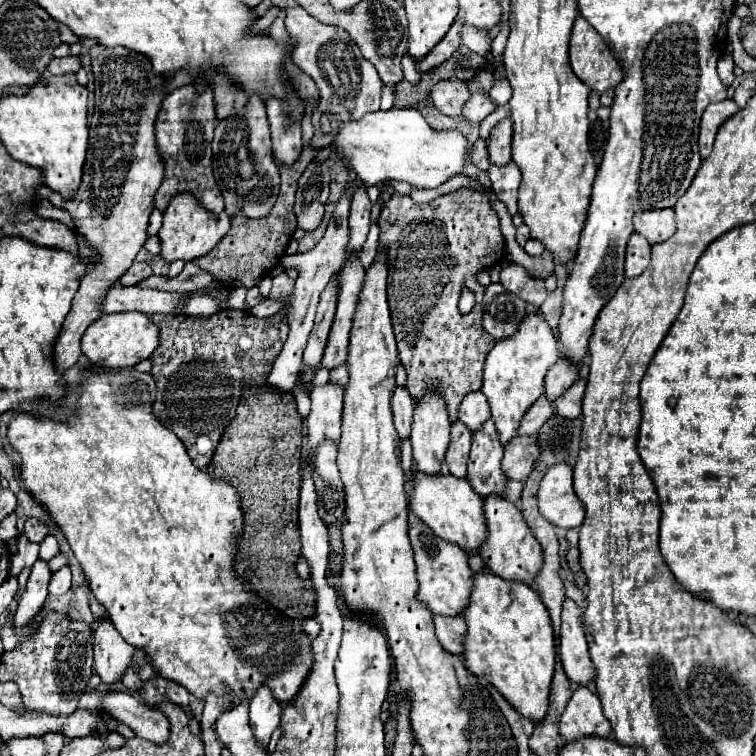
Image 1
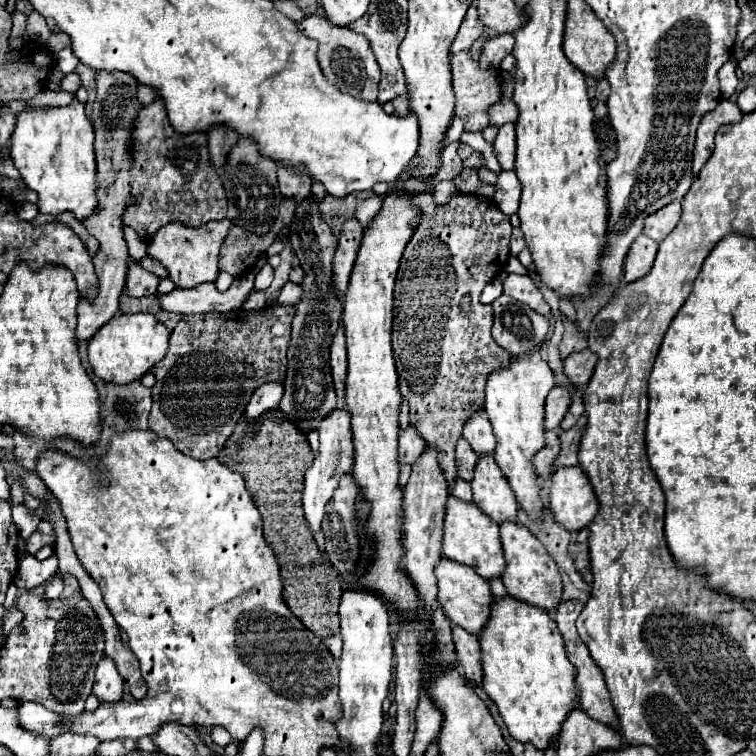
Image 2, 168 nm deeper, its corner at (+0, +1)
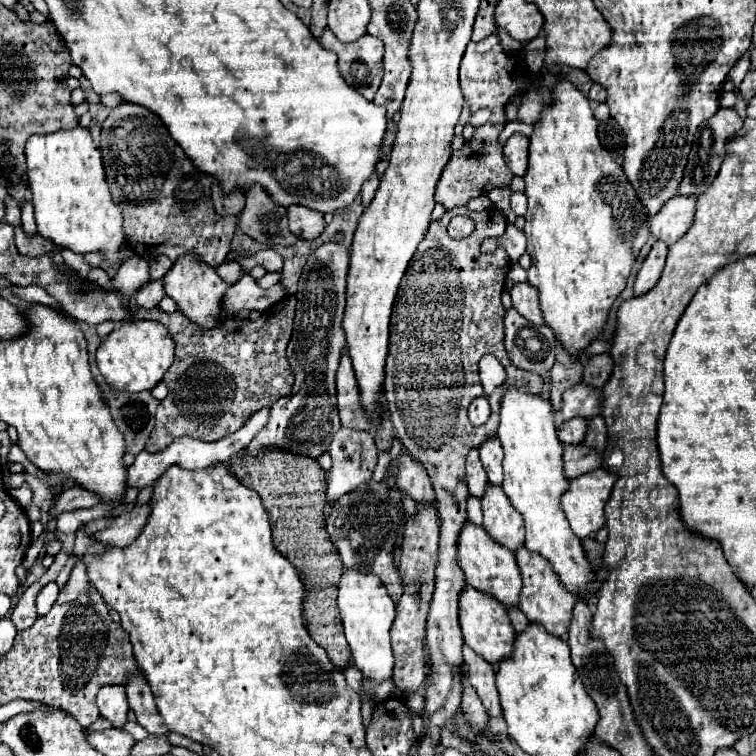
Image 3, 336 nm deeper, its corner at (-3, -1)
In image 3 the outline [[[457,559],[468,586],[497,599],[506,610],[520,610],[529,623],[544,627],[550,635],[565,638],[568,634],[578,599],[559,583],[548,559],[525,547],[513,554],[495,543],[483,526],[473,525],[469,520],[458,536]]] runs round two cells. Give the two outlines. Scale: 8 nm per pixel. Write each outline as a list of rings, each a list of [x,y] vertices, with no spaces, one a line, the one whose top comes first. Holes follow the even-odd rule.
[[[469,520],[465,522],[458,536],[457,559],[468,586],[497,599],[506,610],[520,607],[522,575],[515,555],[509,549],[495,543],[483,526],[473,525]]]
[[[525,547],[517,549],[514,555],[522,575],[520,607],[517,609],[527,616],[529,623],[544,627],[550,635],[565,638],[578,601],[577,597],[559,583],[559,578],[554,573],[548,559]]]

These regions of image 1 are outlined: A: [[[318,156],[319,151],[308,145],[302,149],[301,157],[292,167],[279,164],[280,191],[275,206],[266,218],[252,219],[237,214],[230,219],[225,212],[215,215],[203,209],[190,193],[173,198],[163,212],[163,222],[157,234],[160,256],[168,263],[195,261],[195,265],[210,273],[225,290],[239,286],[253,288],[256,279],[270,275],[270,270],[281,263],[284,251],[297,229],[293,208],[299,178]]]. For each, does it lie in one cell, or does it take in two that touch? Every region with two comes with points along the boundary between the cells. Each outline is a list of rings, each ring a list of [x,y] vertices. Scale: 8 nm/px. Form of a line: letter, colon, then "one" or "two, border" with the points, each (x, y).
A: two, border (231, 219), (229, 230), (225, 236), (208, 253), (195, 261)

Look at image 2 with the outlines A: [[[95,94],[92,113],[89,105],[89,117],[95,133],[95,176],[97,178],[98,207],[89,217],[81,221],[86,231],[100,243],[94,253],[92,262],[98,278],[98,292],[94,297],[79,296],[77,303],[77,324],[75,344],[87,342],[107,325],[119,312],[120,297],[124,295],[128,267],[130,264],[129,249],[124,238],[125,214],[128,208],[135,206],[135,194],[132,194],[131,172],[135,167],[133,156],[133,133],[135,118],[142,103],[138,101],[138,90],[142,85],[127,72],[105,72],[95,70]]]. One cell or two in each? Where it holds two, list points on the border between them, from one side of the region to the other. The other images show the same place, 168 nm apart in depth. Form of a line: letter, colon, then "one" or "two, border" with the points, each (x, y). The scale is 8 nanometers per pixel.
A: one

